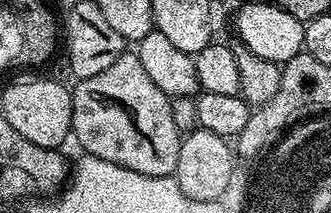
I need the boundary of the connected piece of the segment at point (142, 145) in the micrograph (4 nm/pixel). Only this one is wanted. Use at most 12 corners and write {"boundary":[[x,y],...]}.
{"boundary":[[124,51],[71,88],[86,155],[169,176],[172,101]]}

